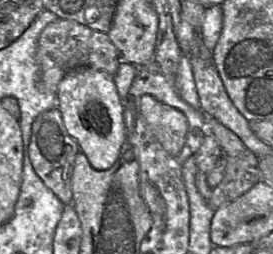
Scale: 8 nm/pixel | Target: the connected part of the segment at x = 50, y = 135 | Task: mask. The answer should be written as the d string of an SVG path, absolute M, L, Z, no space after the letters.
M58 107L40 113L33 121L29 143L29 157L33 168L43 183L64 204L72 204L72 173L78 143L68 134Z

